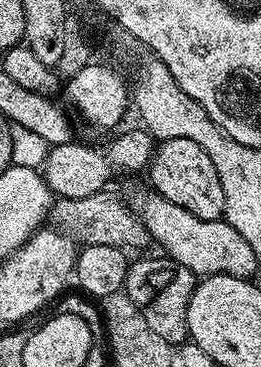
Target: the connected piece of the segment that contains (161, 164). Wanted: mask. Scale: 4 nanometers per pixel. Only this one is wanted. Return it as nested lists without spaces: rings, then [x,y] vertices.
[[[165,140],[155,147],[155,156],[151,160],[149,175],[150,185],[165,200],[173,200],[173,204],[181,204],[193,216],[201,216],[201,220],[220,220],[225,212],[225,191],[221,188],[221,176],[217,176],[217,168],[213,160],[209,160],[209,152],[205,148],[193,144],[193,140]]]

